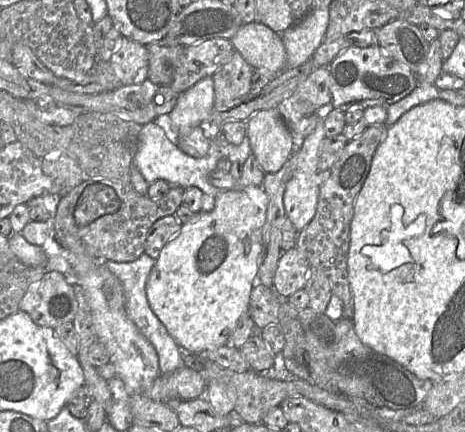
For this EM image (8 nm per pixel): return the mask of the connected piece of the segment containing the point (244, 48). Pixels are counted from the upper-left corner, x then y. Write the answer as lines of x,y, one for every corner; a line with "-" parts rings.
257,21
244,24
230,40
254,69
265,68
274,75
286,69
287,53
281,35
268,26

